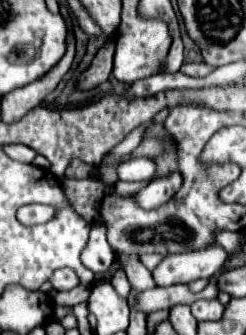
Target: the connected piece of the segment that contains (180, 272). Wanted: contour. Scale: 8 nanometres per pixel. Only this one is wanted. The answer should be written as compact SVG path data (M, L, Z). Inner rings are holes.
M217 243L197 251L167 255L153 271L153 279L159 287L167 287L175 283L191 283L201 277L209 279L223 267L225 259L227 259L227 251ZM191 275L197 275L197 277L191 277Z

